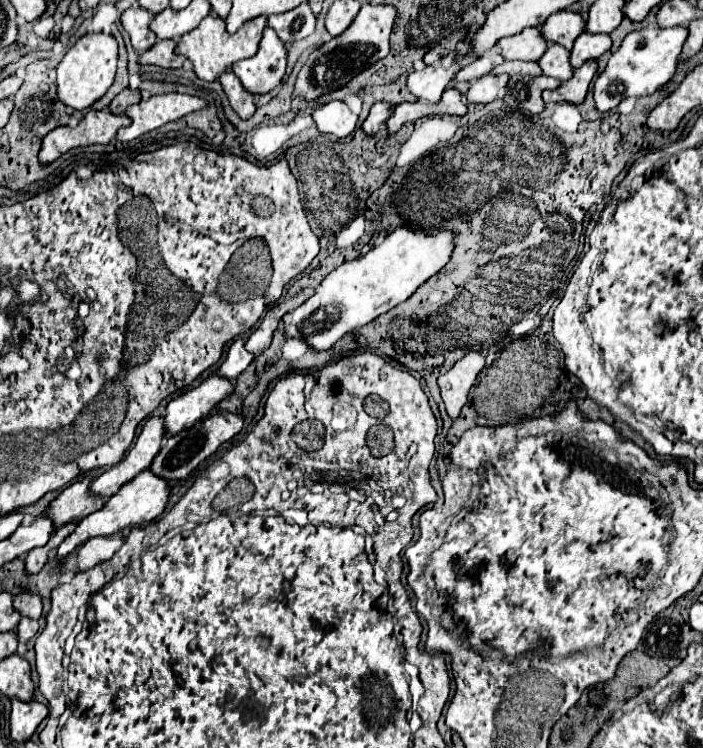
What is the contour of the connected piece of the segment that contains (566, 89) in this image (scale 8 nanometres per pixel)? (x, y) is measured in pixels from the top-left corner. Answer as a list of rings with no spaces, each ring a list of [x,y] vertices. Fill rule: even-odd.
[[[589,59],[579,69],[575,69],[573,77],[569,81],[565,81],[561,87],[557,87],[553,91],[545,91],[543,99],[553,101],[553,103],[561,103],[561,101],[575,103],[575,105],[583,103],[587,89],[589,89],[589,83],[595,77],[595,73],[597,73],[597,61]]]

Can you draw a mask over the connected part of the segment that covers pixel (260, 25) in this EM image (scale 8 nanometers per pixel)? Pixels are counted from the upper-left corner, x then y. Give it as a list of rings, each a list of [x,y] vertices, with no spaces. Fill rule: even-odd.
[[[209,15],[209,17],[205,17],[199,23],[197,29],[185,33],[179,39],[175,53],[187,57],[193,63],[193,71],[195,71],[195,75],[199,79],[203,79],[203,81],[215,81],[215,77],[219,73],[223,73],[227,67],[231,67],[235,61],[249,59],[249,57],[253,57],[253,53],[257,53],[265,25],[267,25],[267,17],[261,15],[257,19],[251,19],[251,21],[243,23],[237,33],[229,35],[229,33],[225,33],[225,21],[219,19],[219,17]]]

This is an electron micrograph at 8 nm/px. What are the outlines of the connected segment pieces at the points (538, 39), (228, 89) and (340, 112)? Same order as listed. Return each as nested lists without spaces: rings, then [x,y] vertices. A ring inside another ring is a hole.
[[[529,27],[517,35],[503,37],[499,41],[499,47],[501,47],[501,53],[507,61],[515,61],[515,59],[539,61],[547,49],[547,41],[545,41],[545,37],[541,37],[541,29]]]
[[[231,71],[221,75],[221,87],[229,99],[231,109],[241,117],[241,119],[249,119],[255,113],[255,103],[253,103],[253,95],[247,93],[243,89],[243,85],[237,81],[237,77],[233,77]]]
[[[331,101],[313,111],[313,119],[321,133],[345,139],[357,127],[357,113],[353,113],[343,101]]]

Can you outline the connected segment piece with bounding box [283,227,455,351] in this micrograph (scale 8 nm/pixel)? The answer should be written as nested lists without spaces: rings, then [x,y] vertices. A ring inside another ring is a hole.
[[[397,227],[393,233],[389,233],[385,237],[385,241],[381,245],[375,245],[369,253],[365,253],[353,261],[347,261],[341,267],[337,267],[335,271],[331,271],[323,279],[323,283],[315,289],[315,295],[311,299],[307,299],[303,305],[299,305],[297,309],[289,311],[289,315],[283,317],[285,333],[289,337],[299,337],[299,339],[307,341],[315,351],[327,351],[345,333],[371,323],[379,315],[383,315],[389,309],[397,307],[399,303],[407,301],[417,291],[419,285],[423,285],[429,277],[433,277],[447,265],[453,249],[455,249],[455,231],[439,229],[437,233],[425,233],[425,231],[413,231],[409,227]]]

